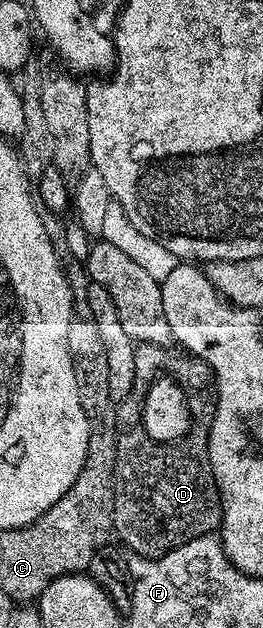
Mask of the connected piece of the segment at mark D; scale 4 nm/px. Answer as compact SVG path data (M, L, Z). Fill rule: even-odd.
M140 343L135 348L133 369L135 380L129 397L118 400L115 409L115 500L113 501L113 531L118 542L132 556L161 556L177 549L186 542L220 530L223 521L223 502L219 499L219 487L215 484L215 471L211 468L207 452L207 432L215 416L216 396L213 394L211 368L201 359L182 350L171 351L170 346ZM179 371L178 382L190 395L192 424L189 432L178 442L155 442L147 435L141 418L141 404L147 391L161 373Z

